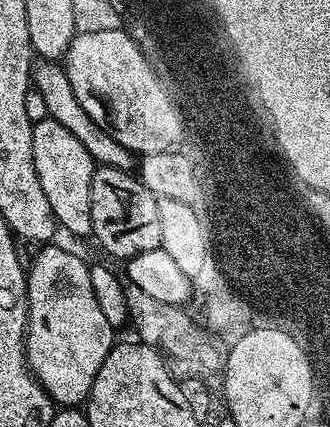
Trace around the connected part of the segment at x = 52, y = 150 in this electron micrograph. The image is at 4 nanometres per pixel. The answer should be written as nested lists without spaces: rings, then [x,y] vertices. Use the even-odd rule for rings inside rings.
[[[47,118],[32,125],[34,141],[34,169],[38,169],[38,181],[42,181],[42,190],[57,224],[72,235],[92,235],[92,218],[90,217],[90,189],[92,174],[97,164],[78,141],[70,129],[64,128],[58,121]]]

